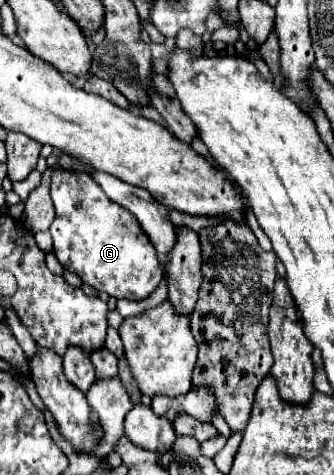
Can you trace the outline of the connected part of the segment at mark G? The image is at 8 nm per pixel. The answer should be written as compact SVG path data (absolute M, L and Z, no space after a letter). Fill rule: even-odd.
M56 171L52 175L50 195L56 209L50 235L54 239L54 255L64 269L114 299L142 301L154 291L162 277L156 249L132 213L112 203L88 173Z

